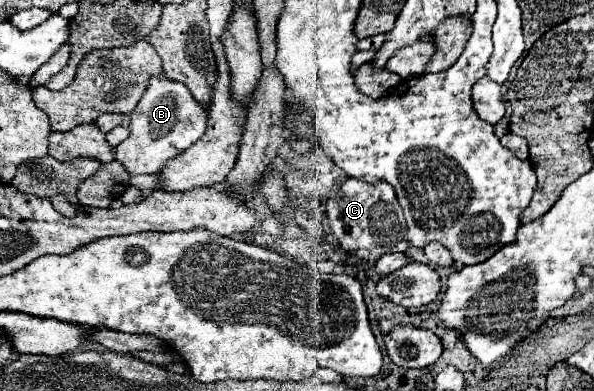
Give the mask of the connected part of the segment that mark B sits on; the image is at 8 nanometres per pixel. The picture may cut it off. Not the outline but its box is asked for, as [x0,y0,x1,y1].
[115,77,207,173]

